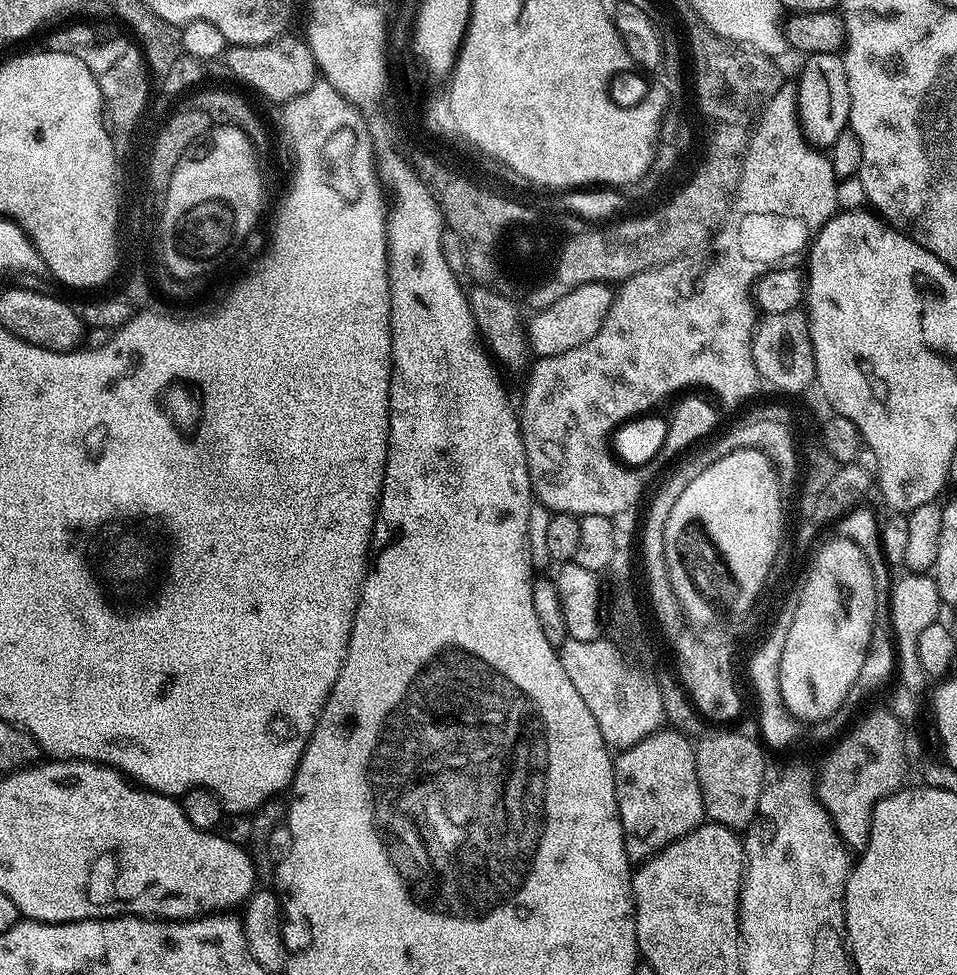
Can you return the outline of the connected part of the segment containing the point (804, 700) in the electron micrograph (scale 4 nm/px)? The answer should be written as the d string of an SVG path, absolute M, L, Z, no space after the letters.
M851 538L832 540L820 548L820 553L812 560L812 569L806 573L801 586L801 598L795 601L794 613L791 613L792 633L783 647L784 697L792 704L789 717L805 720L815 725L819 721L835 717L835 712L851 697L852 687L868 657L872 646L872 627L874 626L874 574L866 554Z

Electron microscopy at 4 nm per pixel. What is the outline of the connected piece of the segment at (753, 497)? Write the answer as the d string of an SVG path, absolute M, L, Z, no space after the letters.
M743 448L718 458L706 470L702 470L682 490L682 498L674 502L670 518L664 523L666 556L670 582L677 598L684 606L692 600L692 584L712 604L721 604L727 610L742 609L752 592L760 588L767 564L772 561L771 552L776 552L776 536L782 528L780 517L784 514L784 500L780 497L782 485L771 458L754 448Z

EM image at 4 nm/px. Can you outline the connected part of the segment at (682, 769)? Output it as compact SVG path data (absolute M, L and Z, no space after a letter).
M661 727L636 745L623 749L615 757L612 769L624 849L629 861L645 861L705 823L696 750L693 741L675 727Z

